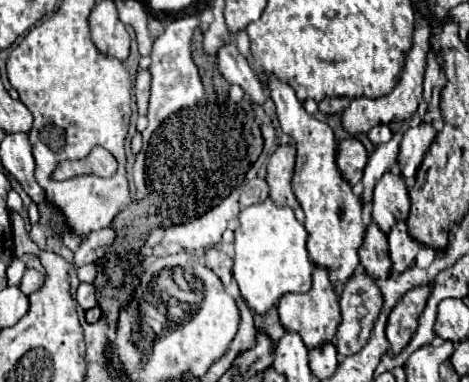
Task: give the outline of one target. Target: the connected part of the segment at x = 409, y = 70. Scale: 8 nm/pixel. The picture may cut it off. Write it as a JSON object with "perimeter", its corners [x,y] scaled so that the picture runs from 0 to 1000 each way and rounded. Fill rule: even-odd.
{"perimeter":[[[891,50],[887,55],[887,76],[883,76],[883,118],[878,118],[878,134],[870,139],[866,149],[866,170],[861,170],[861,191],[857,191],[857,207],[853,217],[840,228],[840,238],[832,238],[827,249],[802,257],[785,259],[785,254],[759,254],[751,259],[746,280],[729,291],[729,332],[746,348],[746,353],[759,353],[759,348],[785,348],[793,332],[802,332],[810,325],[829,325],[844,312],[844,317],[861,317],[861,312],[874,312],[887,285],[891,285],[891,270],[896,270],[896,254],[900,254],[900,202],[904,202],[904,175],[908,175],[908,139],[917,128],[917,55],[908,50]]]}

